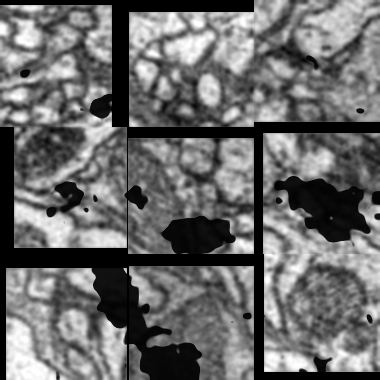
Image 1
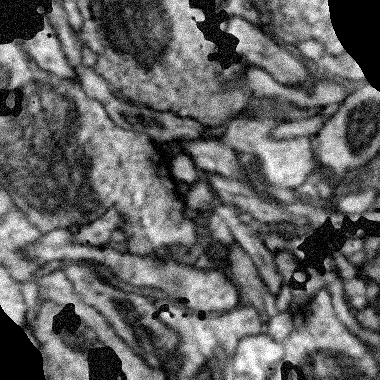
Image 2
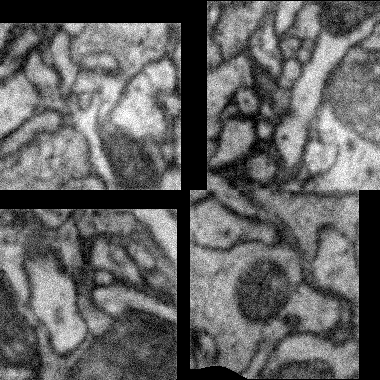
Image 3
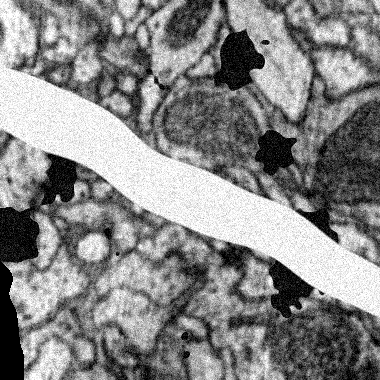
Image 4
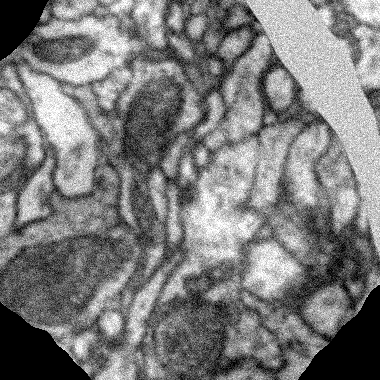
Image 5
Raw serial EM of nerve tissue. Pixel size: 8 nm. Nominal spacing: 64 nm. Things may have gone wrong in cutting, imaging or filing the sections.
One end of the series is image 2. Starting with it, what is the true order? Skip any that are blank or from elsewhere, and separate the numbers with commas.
2, 5, 4, 1, 3

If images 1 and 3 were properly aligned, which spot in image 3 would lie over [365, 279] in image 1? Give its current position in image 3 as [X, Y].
[236, 325]

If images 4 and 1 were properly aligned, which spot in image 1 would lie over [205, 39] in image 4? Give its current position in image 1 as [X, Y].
[59, 177]

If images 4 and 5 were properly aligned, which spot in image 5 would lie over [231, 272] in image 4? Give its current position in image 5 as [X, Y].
[197, 219]

